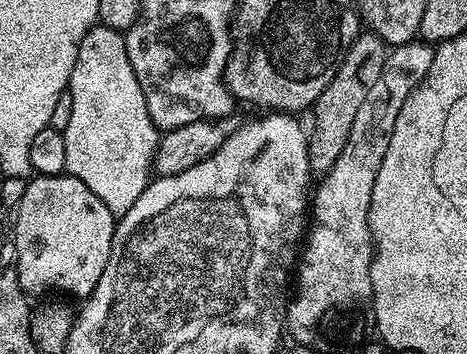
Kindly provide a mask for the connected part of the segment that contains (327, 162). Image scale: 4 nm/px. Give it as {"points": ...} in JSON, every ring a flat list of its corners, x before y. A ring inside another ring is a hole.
{"points":[[361,33,348,46,348,52,342,57,330,85,317,97,314,104,316,125,310,131,308,140,308,159,313,168,327,169,334,165,338,153,342,153,342,145,346,145,346,137,350,137,350,125,354,125,354,113,366,101,366,93,374,81,382,74,382,65,386,61,389,48,373,33]]}

